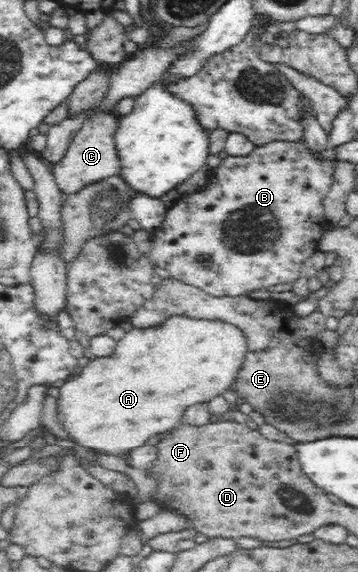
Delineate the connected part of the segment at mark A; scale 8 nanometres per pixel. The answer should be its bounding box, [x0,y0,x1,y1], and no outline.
[56,316,246,457]

